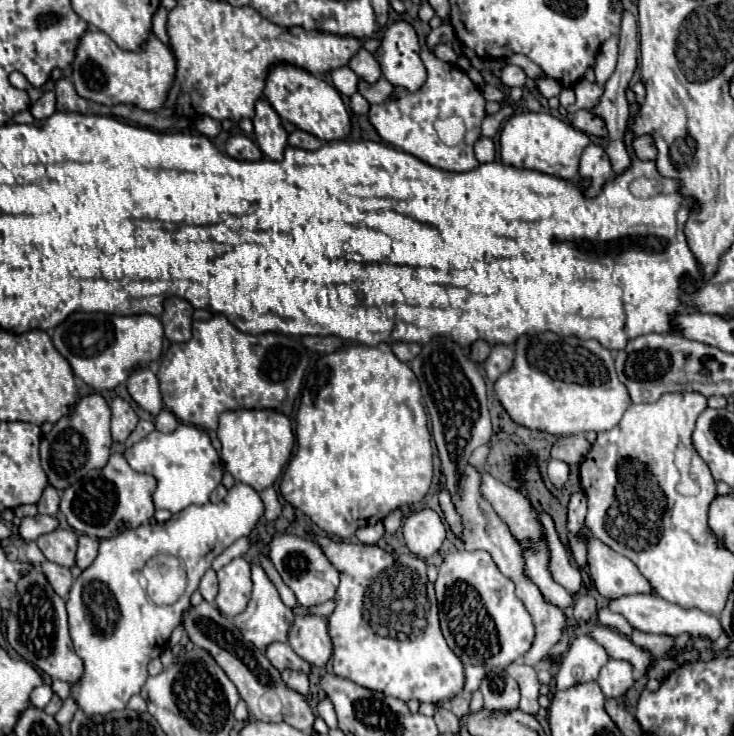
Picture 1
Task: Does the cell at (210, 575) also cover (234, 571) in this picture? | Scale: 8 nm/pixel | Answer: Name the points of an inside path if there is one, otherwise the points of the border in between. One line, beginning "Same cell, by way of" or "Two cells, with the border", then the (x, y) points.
Two cells, with the border (213, 603), (219, 589), (217, 572)

